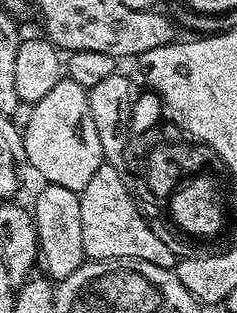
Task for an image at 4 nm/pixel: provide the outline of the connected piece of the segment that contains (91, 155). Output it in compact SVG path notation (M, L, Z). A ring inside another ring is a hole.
M68 79L60 80L44 99L40 99L29 110L30 118L24 124L26 161L43 178L43 182L68 187L81 194L84 187L96 175L104 163L100 135L96 135L96 123L92 123L90 95L80 83Z

